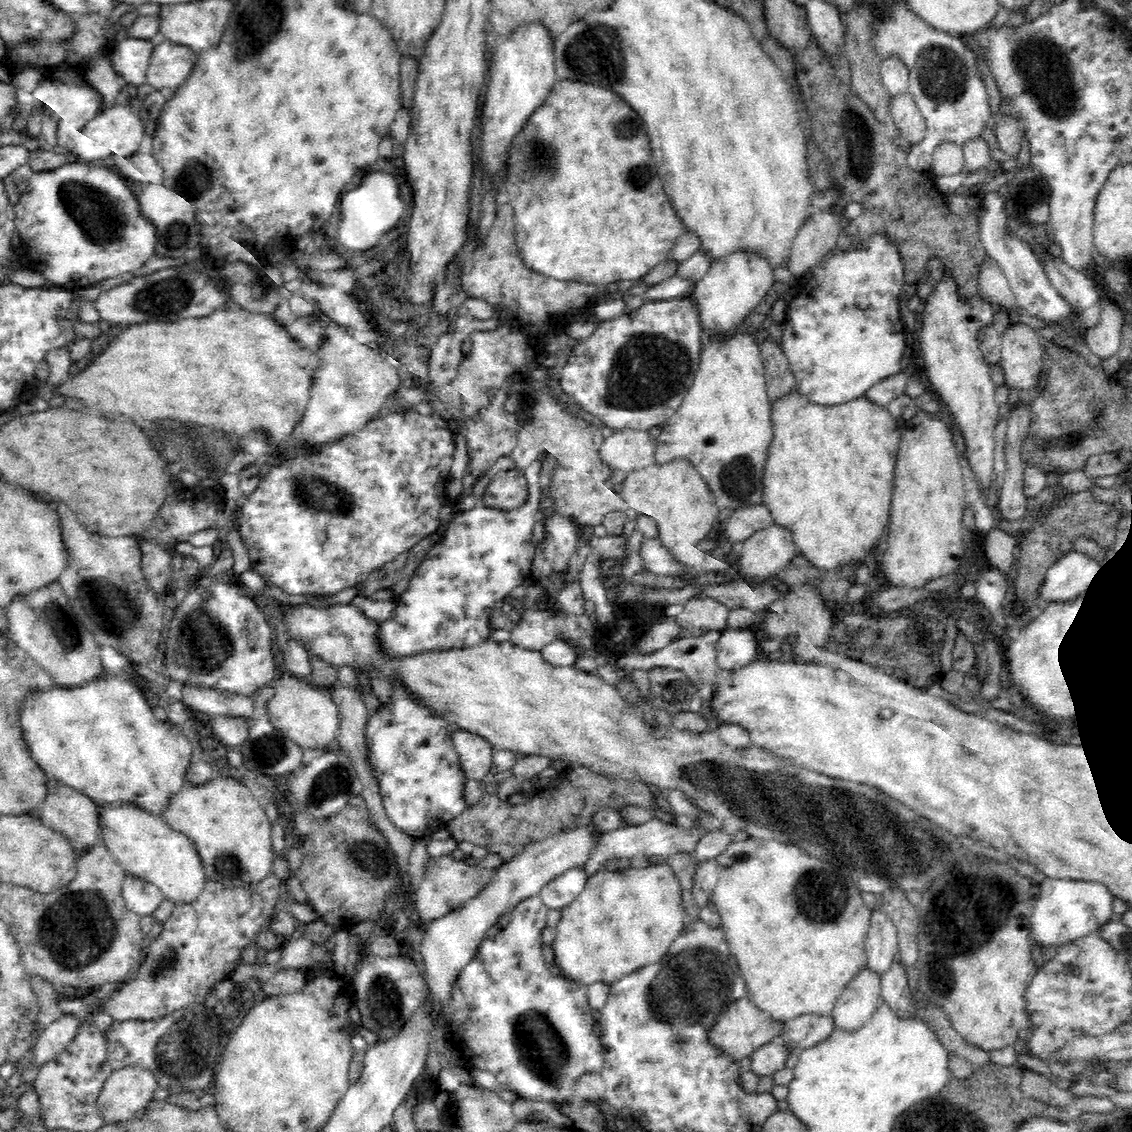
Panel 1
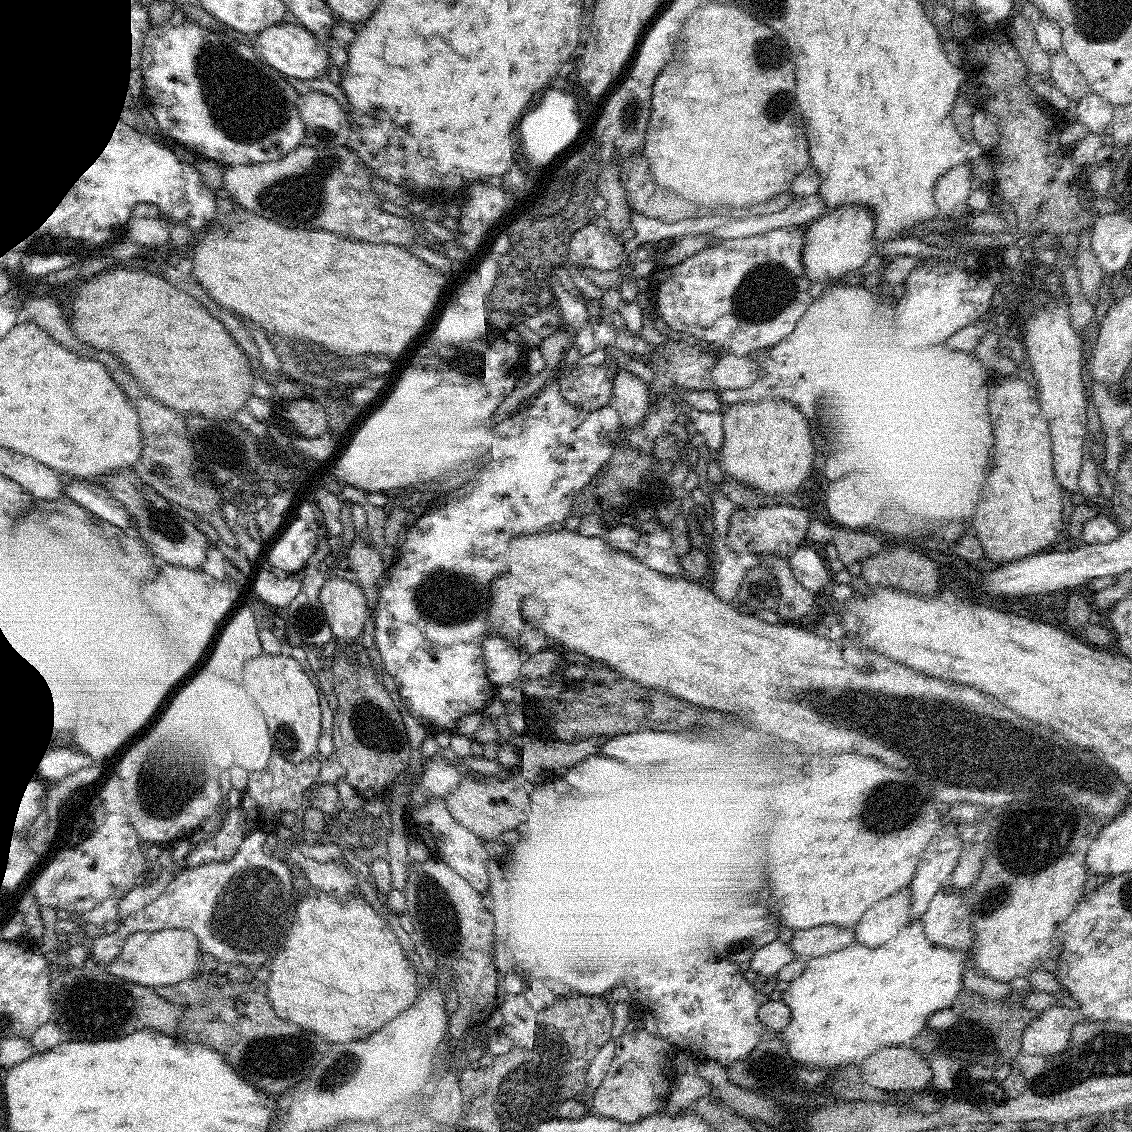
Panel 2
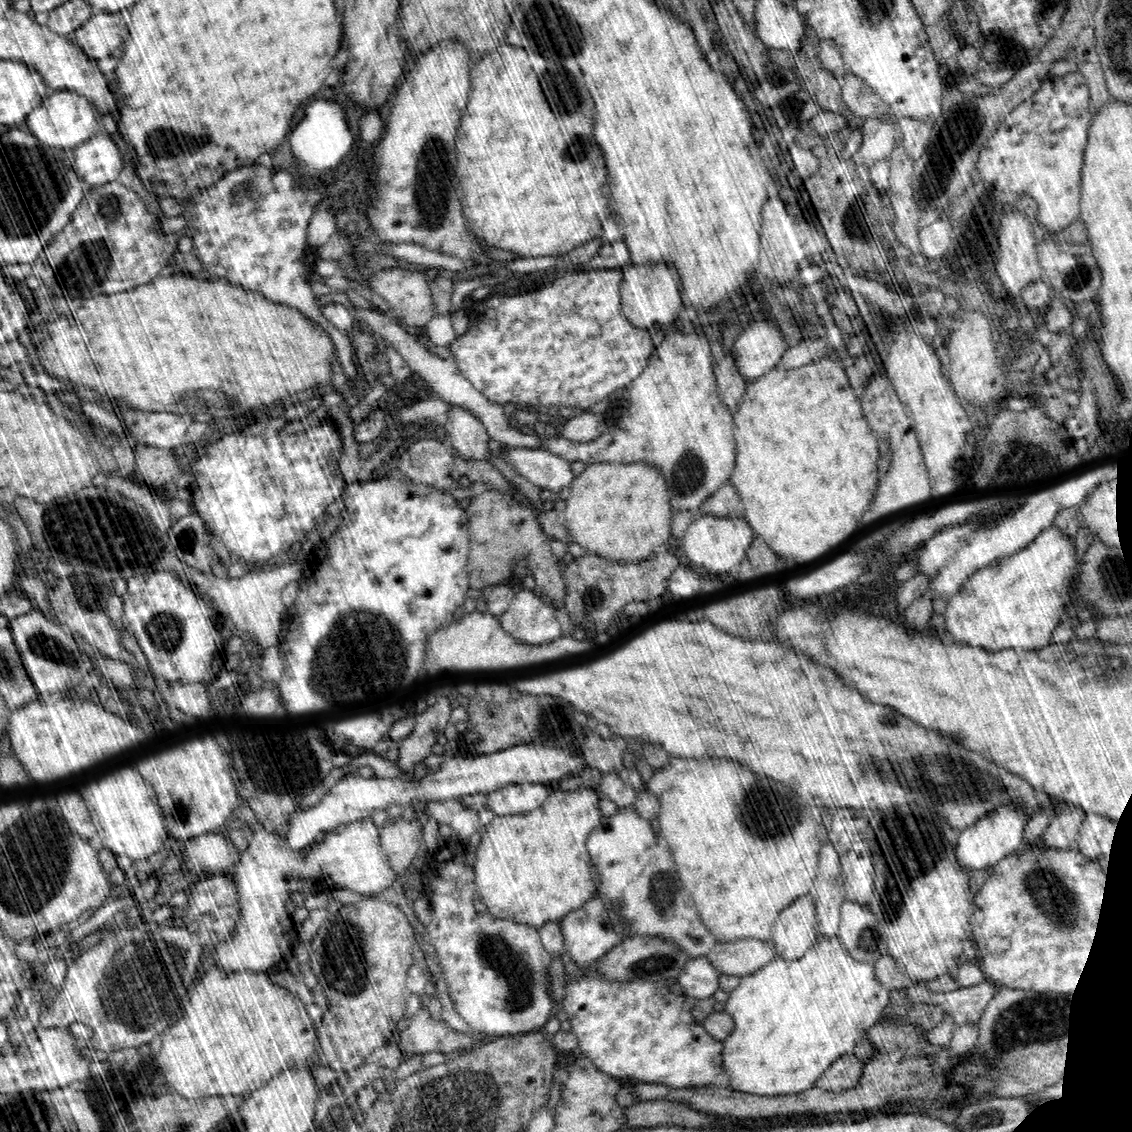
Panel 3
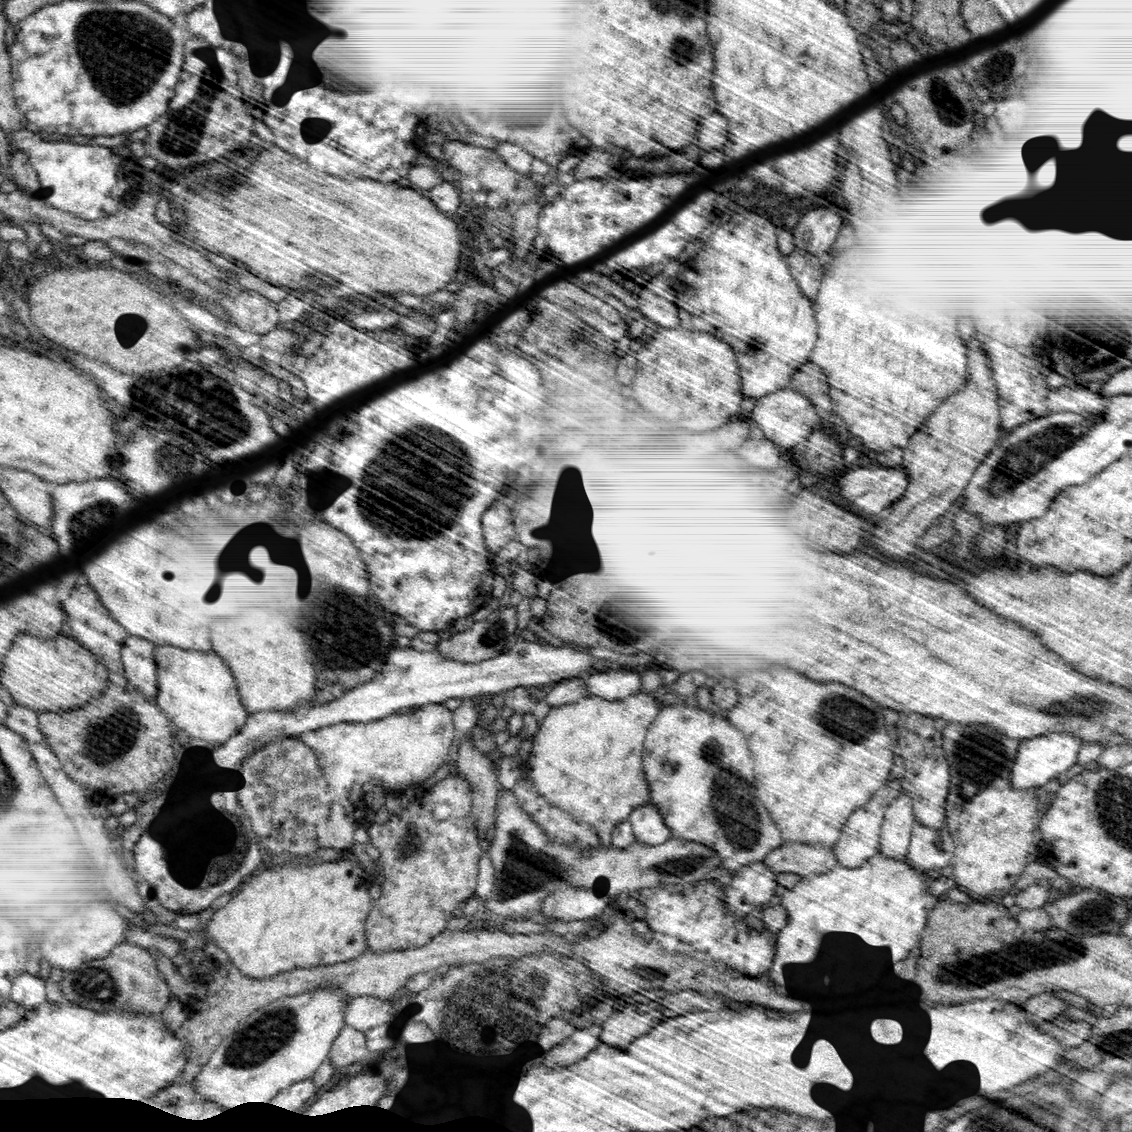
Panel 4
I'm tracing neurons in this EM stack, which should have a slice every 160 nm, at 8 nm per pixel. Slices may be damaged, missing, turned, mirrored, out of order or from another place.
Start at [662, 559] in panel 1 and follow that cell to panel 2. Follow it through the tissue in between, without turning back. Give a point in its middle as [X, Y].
[711, 425]

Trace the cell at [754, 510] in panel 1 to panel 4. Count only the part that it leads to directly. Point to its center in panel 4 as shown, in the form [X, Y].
[810, 380]

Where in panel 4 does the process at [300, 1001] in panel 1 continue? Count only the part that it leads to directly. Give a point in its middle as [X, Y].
[294, 918]

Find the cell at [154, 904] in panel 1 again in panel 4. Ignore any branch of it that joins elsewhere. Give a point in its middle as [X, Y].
[139, 656]

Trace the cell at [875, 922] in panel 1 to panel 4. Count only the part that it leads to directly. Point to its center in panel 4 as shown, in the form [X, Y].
[896, 831]

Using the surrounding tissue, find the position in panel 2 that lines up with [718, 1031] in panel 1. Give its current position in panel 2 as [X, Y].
[740, 927]

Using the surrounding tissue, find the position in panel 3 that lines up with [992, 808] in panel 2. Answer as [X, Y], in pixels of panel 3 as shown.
[858, 802]

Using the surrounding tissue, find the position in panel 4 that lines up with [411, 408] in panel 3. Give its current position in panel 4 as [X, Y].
[506, 291]

